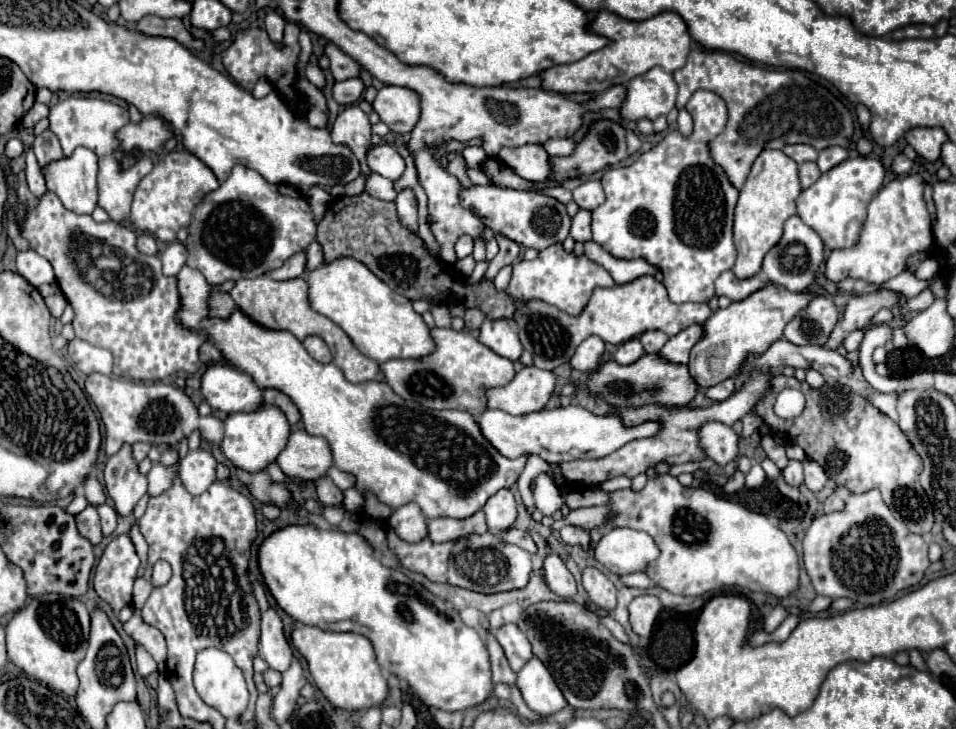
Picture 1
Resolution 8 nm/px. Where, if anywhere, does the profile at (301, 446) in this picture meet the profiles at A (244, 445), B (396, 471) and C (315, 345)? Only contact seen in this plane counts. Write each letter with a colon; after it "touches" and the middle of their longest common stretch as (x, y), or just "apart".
A: touches (283, 446)
B: touches (324, 438)
C: apart

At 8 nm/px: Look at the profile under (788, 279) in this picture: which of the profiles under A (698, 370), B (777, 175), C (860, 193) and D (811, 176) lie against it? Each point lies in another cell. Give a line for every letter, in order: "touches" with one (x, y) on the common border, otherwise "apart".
A: touches (786, 287)
B: touches (777, 242)
C: touches (812, 228)
D: apart

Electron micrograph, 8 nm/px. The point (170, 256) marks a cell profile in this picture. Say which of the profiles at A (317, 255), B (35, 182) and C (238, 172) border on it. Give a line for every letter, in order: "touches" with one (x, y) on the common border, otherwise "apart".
A: apart
B: apart
C: touches (187, 253)

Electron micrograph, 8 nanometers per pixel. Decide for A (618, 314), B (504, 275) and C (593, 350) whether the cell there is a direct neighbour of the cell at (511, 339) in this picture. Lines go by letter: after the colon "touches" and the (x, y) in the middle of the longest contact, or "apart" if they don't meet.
A: touches (517, 335)
B: apart
C: apart

